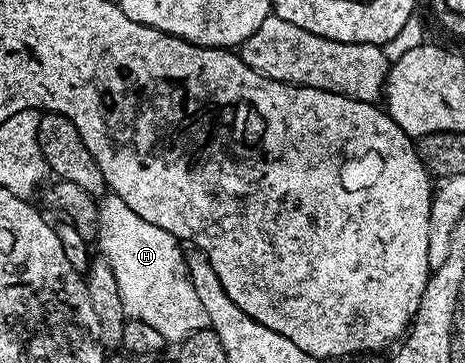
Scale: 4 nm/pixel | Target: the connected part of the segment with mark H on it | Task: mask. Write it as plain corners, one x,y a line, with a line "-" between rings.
110,193
105,200
99,206
99,214
105,217
105,235
101,238
101,246
114,268
128,317
151,324
169,344
180,344
195,332
206,329
210,325
211,315
201,299
201,293
197,291
196,283
190,277
187,254
182,243
171,232
139,216
118,194

